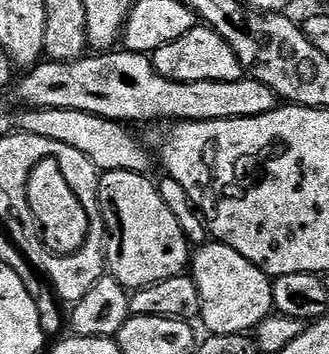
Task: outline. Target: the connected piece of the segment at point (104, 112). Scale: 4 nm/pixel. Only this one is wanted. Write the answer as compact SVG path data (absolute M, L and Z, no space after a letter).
M108 50L103 54L92 54L87 58L71 60L68 64L41 62L25 76L28 77L20 84L20 96L25 100L23 103L27 107L82 110L117 122L160 119L168 120L167 122L237 120L247 116L266 114L278 107L278 97L272 93L270 86L262 86L262 82L257 80L245 78L238 82L174 82L158 74L152 66L151 59L145 53L127 50Z

